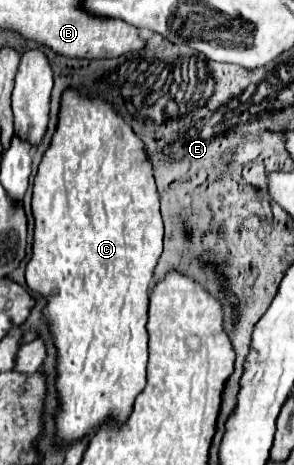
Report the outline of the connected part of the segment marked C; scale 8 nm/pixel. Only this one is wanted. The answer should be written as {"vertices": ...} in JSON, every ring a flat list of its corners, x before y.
{"vertices":[[66,91,60,105,60,121,58,129,52,137,52,145,42,157,38,167,38,175,34,179,34,195,32,195,32,215,34,215,34,243,32,243,32,259,26,265,26,283,32,291,46,299,42,309,42,321,48,327,48,333,56,347,56,391,58,391,58,411,54,415,56,423,56,447,68,447,82,437,90,437,98,431,98,425,114,421,122,425,132,411,136,395,146,385,146,359,148,359,148,333,146,333,146,319,148,319,148,287,152,283,154,267,158,265,162,253,162,219,160,219,160,201,156,193,156,183,152,177,152,165,146,159,144,143,134,135,130,125,106,103,104,99,88,99,78,95,76,91]]}

